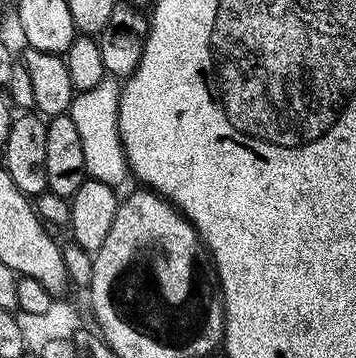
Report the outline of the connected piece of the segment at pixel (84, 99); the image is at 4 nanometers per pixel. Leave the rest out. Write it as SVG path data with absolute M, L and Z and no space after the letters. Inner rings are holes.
M104 76L93 90L82 92L72 98L69 116L81 136L82 151L85 153L86 175L93 181L114 187L128 177L127 161L121 143L120 129L117 126L117 113L120 110L119 78Z

